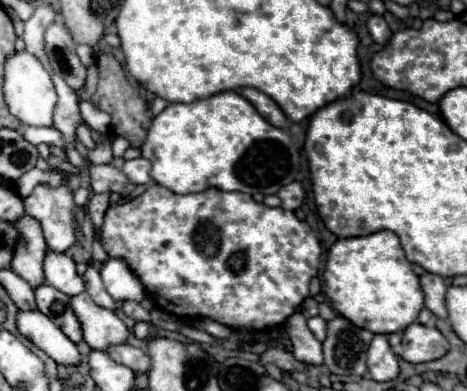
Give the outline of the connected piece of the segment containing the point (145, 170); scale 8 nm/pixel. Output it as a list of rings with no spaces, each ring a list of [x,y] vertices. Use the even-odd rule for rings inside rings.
[[[145,158],[125,160],[125,164],[123,164],[123,174],[133,184],[145,184],[149,180],[149,172],[151,172],[151,162],[147,162]]]

